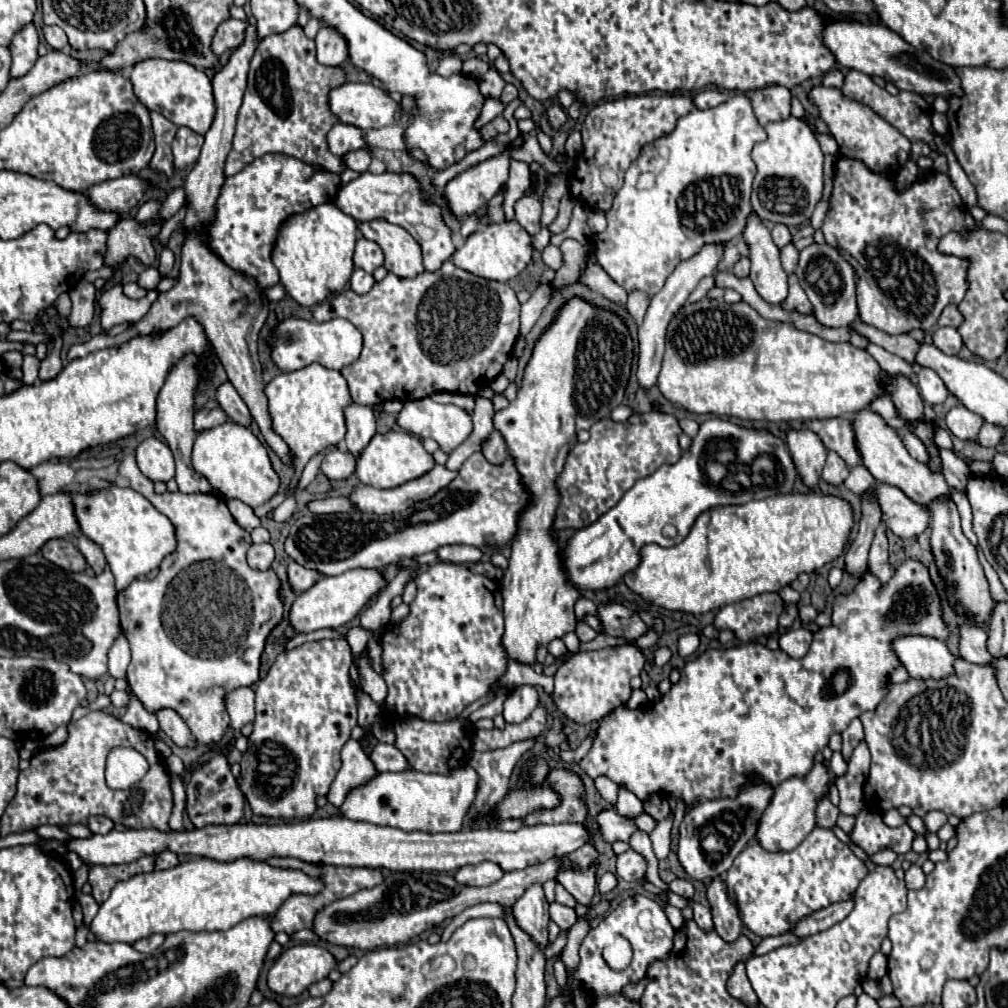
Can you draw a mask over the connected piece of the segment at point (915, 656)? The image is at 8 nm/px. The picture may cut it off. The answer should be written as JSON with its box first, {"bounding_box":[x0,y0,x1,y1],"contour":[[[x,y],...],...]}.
{"bounding_box":[893,636,957,680],"contour":[[[903,636],[895,640],[893,648],[911,678],[943,680],[955,674],[953,664],[957,656],[951,654],[943,640],[927,636]]]}

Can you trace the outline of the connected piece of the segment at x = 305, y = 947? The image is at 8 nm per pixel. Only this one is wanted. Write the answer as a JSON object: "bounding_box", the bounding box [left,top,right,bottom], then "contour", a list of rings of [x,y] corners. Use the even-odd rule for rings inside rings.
{"bounding_box":[267,944,335,996],"contour":[[[295,944],[287,948],[267,974],[267,984],[283,996],[299,996],[309,984],[327,978],[335,968],[333,954],[319,944]]]}

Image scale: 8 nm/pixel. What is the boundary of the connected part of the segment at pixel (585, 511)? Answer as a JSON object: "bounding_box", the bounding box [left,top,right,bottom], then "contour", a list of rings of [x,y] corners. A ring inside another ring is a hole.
{"bounding_box":[555,412,681,530],"contour":[[[663,412],[635,414],[625,422],[613,422],[603,418],[589,428],[591,438],[585,444],[575,444],[567,456],[563,474],[559,476],[561,504],[555,518],[555,530],[581,530],[593,524],[609,508],[613,508],[621,496],[641,478],[647,478],[655,468],[669,462],[675,464],[681,456],[677,438],[681,434],[675,416]],[[569,486],[577,486],[579,494],[569,494]]]}

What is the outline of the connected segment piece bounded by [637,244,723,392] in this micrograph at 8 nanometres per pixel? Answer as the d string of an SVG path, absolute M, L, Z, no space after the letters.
M709 244L707 248L703 248L703 252L699 252L699 256L693 256L691 260L685 260L683 264L679 264L671 272L671 276L667 278L665 286L651 298L651 304L647 308L647 314L645 314L645 320L639 326L639 334L637 334L637 338L639 338L637 382L639 382L639 386L645 392L651 386L655 386L655 382L657 382L657 376L659 376L659 370L661 370L661 358L663 358L663 350L665 350L665 332L667 332L667 324L669 324L671 316L687 302L687 298L695 290L697 282L717 270L721 254L723 254L723 244Z

